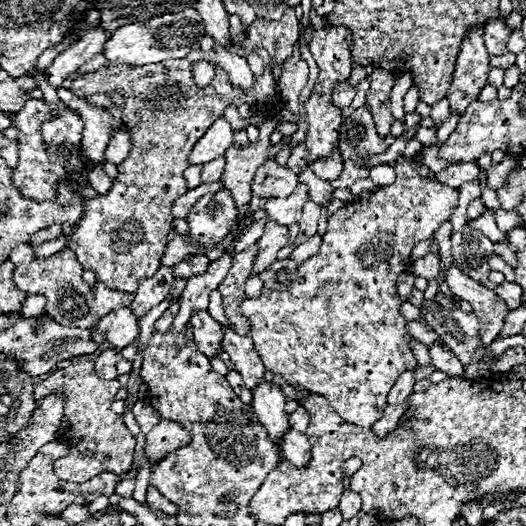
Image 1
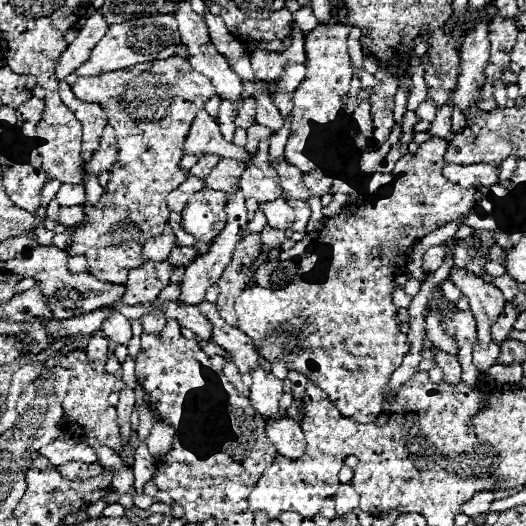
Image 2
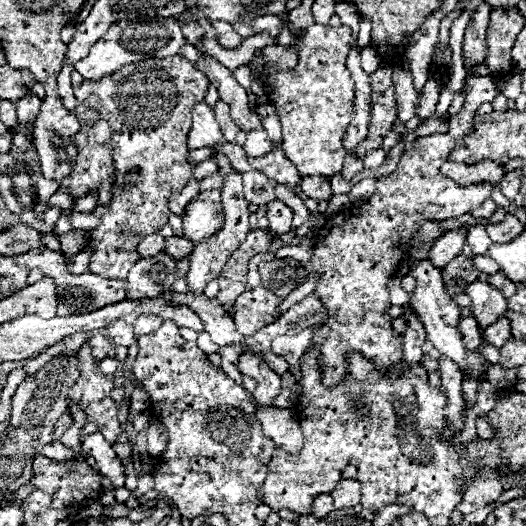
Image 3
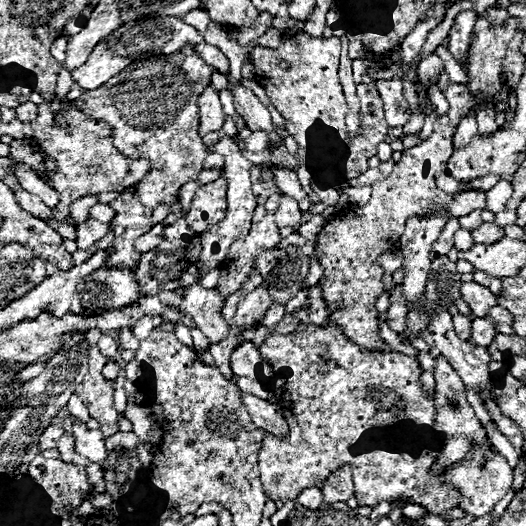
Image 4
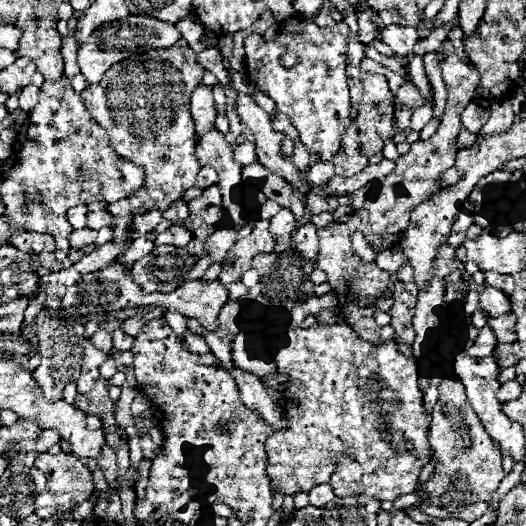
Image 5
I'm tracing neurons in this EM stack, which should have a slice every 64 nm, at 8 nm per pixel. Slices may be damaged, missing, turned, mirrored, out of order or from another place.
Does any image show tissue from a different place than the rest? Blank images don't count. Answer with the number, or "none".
none

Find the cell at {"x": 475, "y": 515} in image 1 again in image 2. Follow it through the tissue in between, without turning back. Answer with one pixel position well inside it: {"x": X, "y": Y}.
{"x": 480, "y": 504}

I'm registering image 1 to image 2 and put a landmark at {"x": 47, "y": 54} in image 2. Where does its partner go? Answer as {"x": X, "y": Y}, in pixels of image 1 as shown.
{"x": 40, "y": 56}

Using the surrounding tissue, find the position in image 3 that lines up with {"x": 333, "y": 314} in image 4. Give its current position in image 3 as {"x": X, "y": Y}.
{"x": 339, "y": 316}

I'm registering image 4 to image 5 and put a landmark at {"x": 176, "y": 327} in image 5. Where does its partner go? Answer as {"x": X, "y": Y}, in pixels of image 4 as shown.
{"x": 177, "y": 329}

